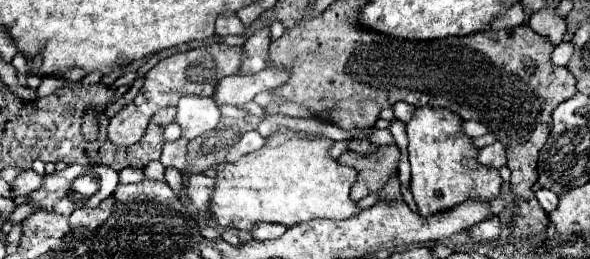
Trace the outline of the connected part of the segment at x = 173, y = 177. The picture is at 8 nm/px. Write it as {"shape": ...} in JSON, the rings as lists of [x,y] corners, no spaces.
{"shape":[[[166,168],[166,184],[168,184],[172,190],[176,190],[178,194],[182,192],[184,184],[182,184],[182,176],[180,176],[180,172],[178,172],[176,168]]]}

